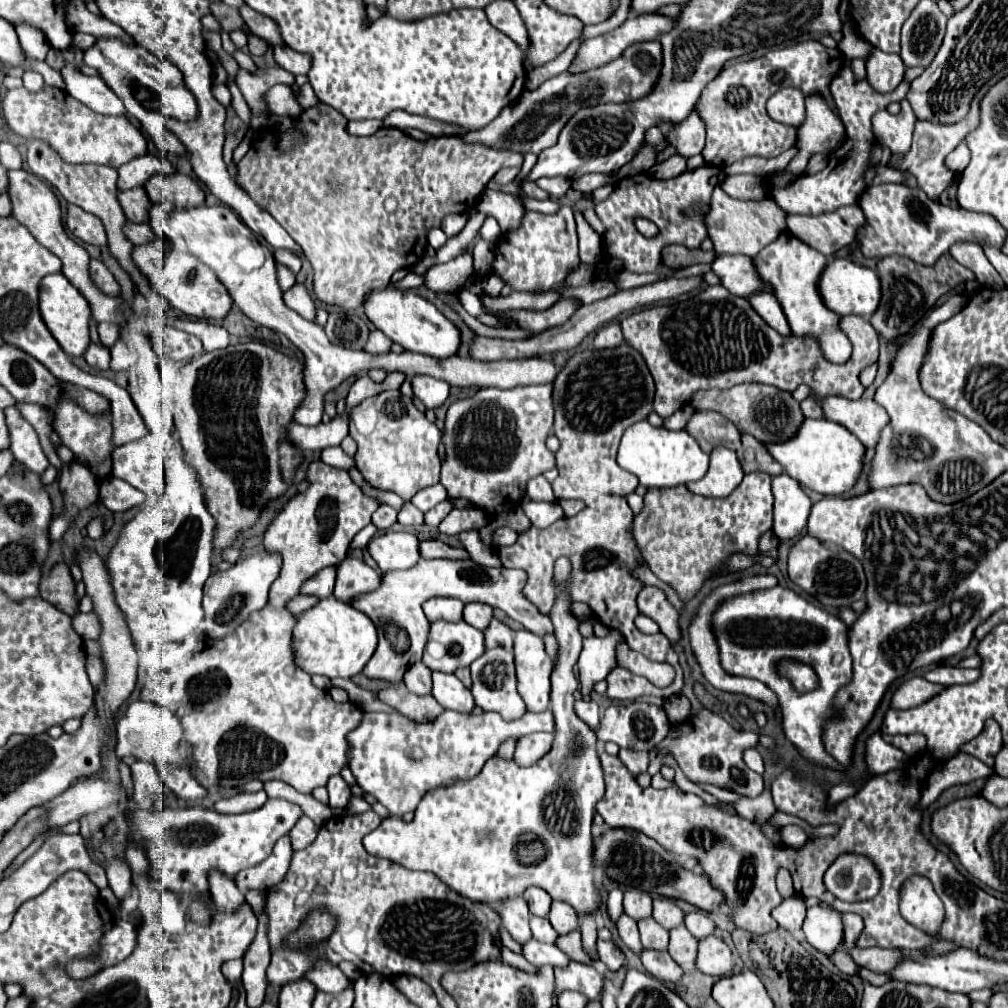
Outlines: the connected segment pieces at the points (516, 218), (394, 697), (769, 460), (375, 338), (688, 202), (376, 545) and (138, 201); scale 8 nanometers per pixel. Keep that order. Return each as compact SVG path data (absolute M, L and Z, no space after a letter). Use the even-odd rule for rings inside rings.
M494 190L482 192L482 196L478 198L478 204L476 204L476 210L494 216L498 220L502 232L510 232L510 230L518 228L522 222L522 216L524 216L524 208L518 198L514 198L510 194L494 192Z
M390 686L384 690L374 692L374 696L394 708L398 714L414 720L414 722L428 722L434 720L444 708L432 698L432 696L418 696L414 692L408 692L402 686Z
M742 434L740 440L742 440L742 446L740 446L740 450L736 450L736 454L742 464L744 474L766 472L770 476L776 476L776 474L784 472L784 468L778 462L774 462L774 458L768 454L766 446L762 442L758 442L754 436Z
M374 330L370 332L370 338L368 338L368 344L366 344L366 352L372 352L372 354L386 354L390 350L392 342L386 338L386 334L382 334L380 330Z
M700 166L696 170L686 170L680 176L670 178L670 180L656 180L648 174L636 174L630 178L622 178L614 186L614 192L604 202L596 204L596 214L606 226L606 232L602 238L606 254L622 260L624 270L630 270L630 272L656 272L662 276L672 274L674 270L662 264L662 248L668 244L700 248L702 240L706 238L706 228L702 224L704 216L694 212L692 204L694 202L710 204L710 196L712 196L710 178L718 172L720 172L718 168ZM682 210L688 216L682 216ZM638 216L654 222L660 228L660 234L654 238L644 238L642 234L638 234L634 226L634 218Z
M386 532L366 546L368 554L376 560L382 572L386 570L404 570L414 566L420 560L418 538L408 532Z
M142 186L130 188L130 190L118 190L118 202L124 210L124 216L130 222L146 222L148 220L148 208L152 202Z

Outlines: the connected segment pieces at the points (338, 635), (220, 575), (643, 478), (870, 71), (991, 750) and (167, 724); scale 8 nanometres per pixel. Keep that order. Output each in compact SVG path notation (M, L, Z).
M334 596L320 600L310 610L296 616L294 624L294 660L308 674L320 674L328 678L352 678L362 672L370 656L374 654L378 636L372 620L354 610L346 602L338 602Z
M256 552L248 558L238 560L230 570L226 572L214 572L204 586L204 626L210 638L224 638L230 632L234 632L236 626L240 626L248 614L262 610L268 602L268 590L272 582L278 578L282 568L282 556L272 552Z
M648 420L636 422L624 432L616 460L624 470L636 474L640 484L646 488L688 484L692 480L700 480L702 474L706 474L708 470L708 454L700 450L698 442L686 430L676 432L666 428L654 428Z
M872 48L866 58L866 76L874 90L892 92L904 80L904 62L898 54L886 54Z
M988 720L982 734L978 734L978 738L966 742L966 746L962 746L962 750L958 750L958 752L968 752L970 756L976 756L984 764L994 766L994 758L1000 752L1000 748L1002 748L1000 726L994 720Z
M142 700L132 702L116 724L116 738L118 738L118 746L116 746L118 752L128 752L128 754L136 756L138 760L146 760L146 762L168 760L168 762L184 768L182 756L176 752L180 738L182 738L180 720L170 710L164 710L152 702L142 702Z

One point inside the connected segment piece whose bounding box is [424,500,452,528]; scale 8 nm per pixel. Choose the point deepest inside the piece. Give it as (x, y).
(436, 515)

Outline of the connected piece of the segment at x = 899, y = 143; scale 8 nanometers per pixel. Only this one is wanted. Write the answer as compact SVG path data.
M908 100L900 102L902 110L900 114L892 116L886 110L880 110L872 118L872 128L882 146L888 146L892 154L902 154L910 150L912 142L912 130L916 124L916 116L908 104Z

